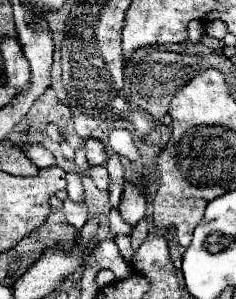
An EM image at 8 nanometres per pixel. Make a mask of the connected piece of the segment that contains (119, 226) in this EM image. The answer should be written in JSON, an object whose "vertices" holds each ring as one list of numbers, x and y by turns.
{"vertices":[[112,209,112,211,110,211,110,231,112,231,114,237,116,237,116,235,130,235,132,229,134,229,134,227,130,227,130,225,120,217,118,209]]}

